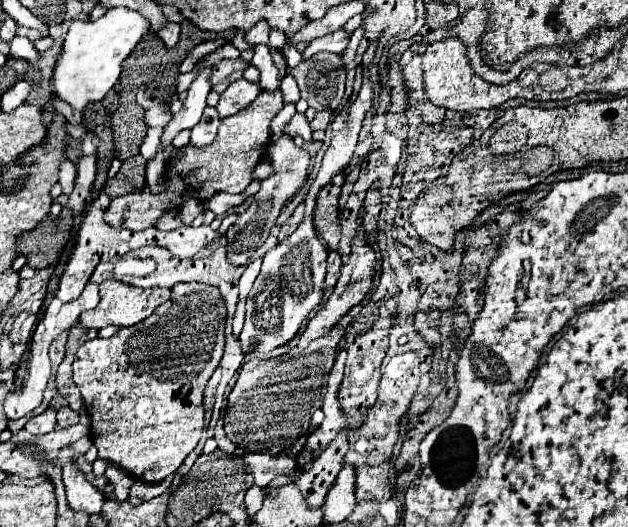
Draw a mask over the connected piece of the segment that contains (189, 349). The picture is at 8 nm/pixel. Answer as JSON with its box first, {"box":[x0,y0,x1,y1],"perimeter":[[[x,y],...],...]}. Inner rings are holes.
{"box":[73,283,225,483],"perimeter":[[[179,283],[171,289],[171,299],[139,325],[123,327],[109,339],[97,337],[79,347],[73,361],[73,381],[93,419],[91,439],[99,449],[99,459],[127,469],[139,481],[151,483],[159,483],[179,469],[187,453],[197,447],[205,429],[203,389],[217,369],[225,345],[225,327],[197,325],[225,325],[225,315],[219,289],[199,283]]]}

